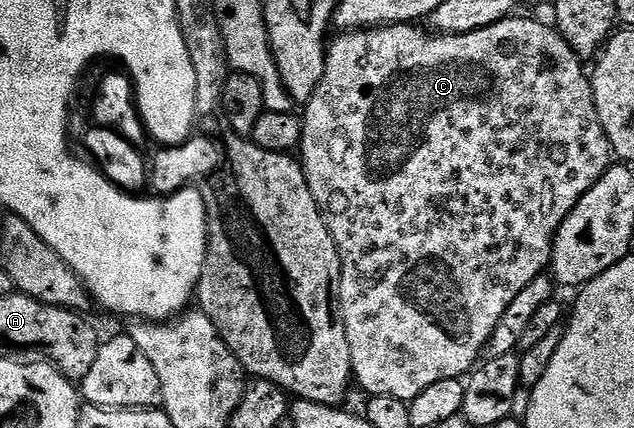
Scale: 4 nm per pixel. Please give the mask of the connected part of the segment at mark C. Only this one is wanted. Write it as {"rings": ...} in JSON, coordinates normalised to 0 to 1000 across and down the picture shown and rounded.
{"rings":[[[822,37],[797,40],[787,54],[774,54],[774,63],[762,63],[756,72],[743,72],[741,77],[685,75],[683,86],[675,86],[662,68],[666,61],[658,54],[604,58],[587,68],[558,68],[539,75],[532,82],[538,86],[528,89],[530,84],[527,84],[517,98],[509,185],[503,194],[503,203],[497,203],[491,231],[479,238],[481,264],[478,262],[475,287],[478,315],[472,341],[472,374],[475,393],[481,397],[484,428],[491,437],[491,456],[498,465],[500,481],[511,498],[513,516],[519,523],[519,537],[528,558],[532,582],[538,589],[535,748],[544,759],[547,801],[554,811],[557,890],[562,897],[569,897],[571,914],[582,928],[617,923],[623,932],[648,939],[661,923],[661,914],[680,904],[680,895],[692,895],[699,886],[732,883],[760,841],[765,804],[770,801],[781,773],[781,755],[787,755],[787,745],[793,745],[793,727],[800,727],[800,717],[806,717],[812,689],[819,689],[819,680],[825,680],[825,671],[831,671],[831,661],[838,661],[838,652],[855,645],[868,626],[872,605],[872,554],[877,549],[880,530],[888,521],[888,512],[894,512],[894,502],[907,484],[907,474],[913,474],[913,465],[920,465],[920,456],[935,435],[935,428],[961,397],[964,383],[961,327],[951,306],[951,287],[942,266],[931,173],[926,161],[916,154],[921,152],[918,136],[912,133],[910,121],[885,89],[885,79],[871,56],[858,58],[853,49],[839,49],[834,40]]]}

